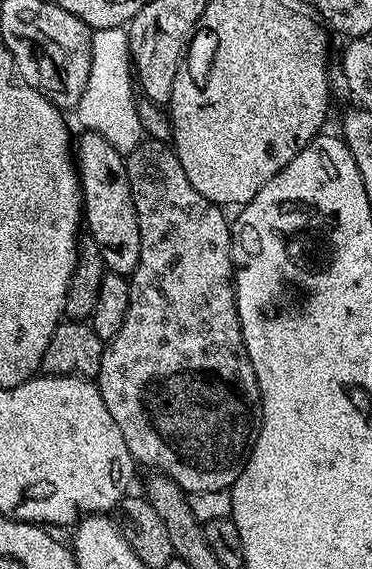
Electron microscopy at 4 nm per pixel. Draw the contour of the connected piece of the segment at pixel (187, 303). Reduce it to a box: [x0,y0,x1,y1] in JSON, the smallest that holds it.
[97,139,261,495]

